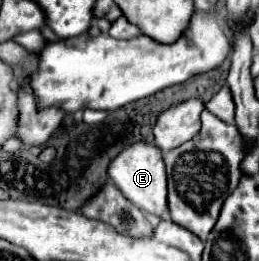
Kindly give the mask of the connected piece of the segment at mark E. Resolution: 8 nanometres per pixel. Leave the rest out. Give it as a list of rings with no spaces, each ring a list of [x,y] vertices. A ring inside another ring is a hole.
[[[137,141],[133,145],[127,145],[111,163],[107,169],[109,179],[113,185],[141,211],[161,217],[167,207],[167,179],[165,179],[165,163],[161,157],[161,149],[147,141]]]

